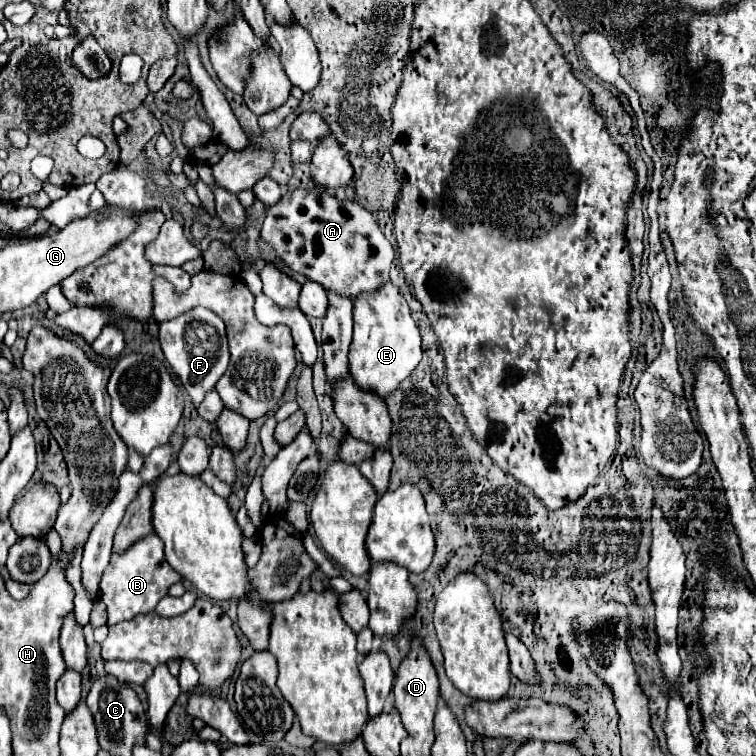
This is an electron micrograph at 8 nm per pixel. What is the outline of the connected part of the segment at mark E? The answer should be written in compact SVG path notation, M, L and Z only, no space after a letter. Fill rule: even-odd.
M391 281L383 283L377 291L357 295L357 299L353 301L353 341L349 347L349 371L351 371L351 375L359 387L373 389L381 397L389 395L391 391L395 391L399 387L399 383L405 377L411 375L411 371L421 361L421 355L423 353L421 353L419 327L415 325L415 321L409 313L407 301L403 299L403 295L397 291L397 287Z

